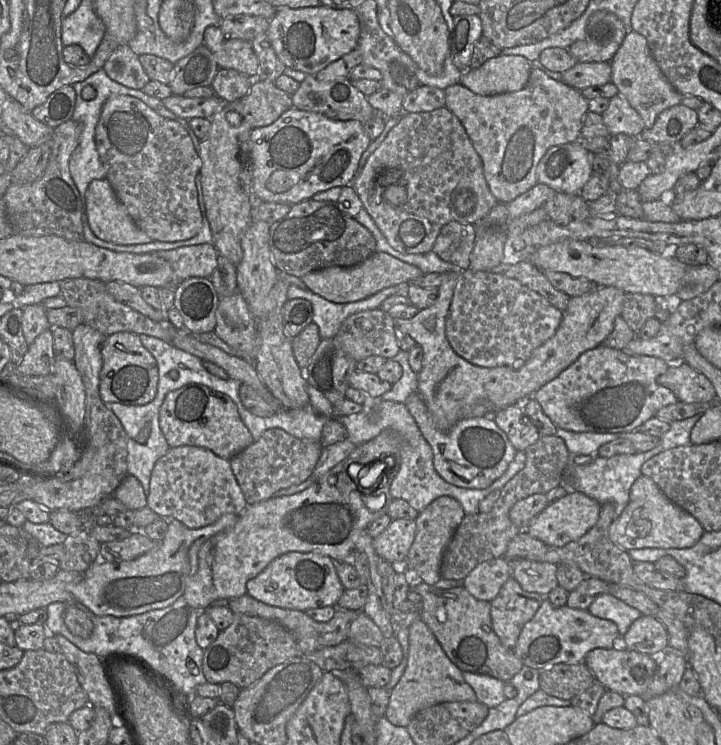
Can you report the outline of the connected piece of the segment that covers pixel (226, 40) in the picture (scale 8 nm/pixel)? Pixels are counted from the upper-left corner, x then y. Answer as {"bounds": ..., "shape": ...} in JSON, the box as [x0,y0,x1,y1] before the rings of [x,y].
{"bounds":[203,25,258,79],"shape":[[[218,25],[204,32],[203,44],[212,52],[219,68],[234,69],[250,79],[258,75],[258,59],[251,41],[226,37]]]}

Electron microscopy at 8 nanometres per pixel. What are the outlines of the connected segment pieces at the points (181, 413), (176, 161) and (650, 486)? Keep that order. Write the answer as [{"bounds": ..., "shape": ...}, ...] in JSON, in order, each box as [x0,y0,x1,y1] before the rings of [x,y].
[{"bounds":[159,383,253,460],"shape":[[[199,383],[168,392],[159,411],[159,426],[170,448],[196,446],[230,460],[250,446],[253,437],[229,396]]]},{"bounds":[95,95,202,241],"shape":[[[118,95],[102,107],[95,143],[118,200],[153,241],[189,240],[200,232],[202,218],[195,179],[201,159],[180,123],[162,117],[136,97]]]},{"bounds":[609,476,704,551],"shape":[[[639,476],[630,489],[629,501],[609,527],[610,540],[629,551],[642,548],[691,548],[702,537],[704,529],[686,510],[672,502],[649,477]]]}]

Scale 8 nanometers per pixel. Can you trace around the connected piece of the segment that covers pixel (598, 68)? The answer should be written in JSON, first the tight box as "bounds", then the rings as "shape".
{"bounds":[562,62,611,91],"shape":[[[577,62],[562,72],[562,82],[579,91],[611,81],[610,62]]]}

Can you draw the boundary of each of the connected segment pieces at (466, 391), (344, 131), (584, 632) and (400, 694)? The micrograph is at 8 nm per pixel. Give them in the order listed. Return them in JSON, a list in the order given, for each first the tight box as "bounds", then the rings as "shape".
[{"bounds":[393,269,625,431],"shape":[[[457,269],[446,272],[432,305],[419,310],[410,319],[393,319],[394,327],[408,334],[423,351],[422,369],[417,374],[417,392],[434,424],[442,431],[449,430],[462,419],[493,417],[497,411],[507,406],[521,405],[582,353],[601,345],[612,332],[615,318],[621,315],[625,293],[612,286],[595,286],[583,295],[570,297],[555,334],[536,348],[520,368],[476,366],[454,352],[445,334],[445,319],[459,272]]]},{"bounds":[249,107,372,205],"shape":[[[291,107],[272,124],[253,128],[249,134],[252,161],[252,193],[258,201],[294,205],[314,194],[351,185],[362,153],[372,141],[358,120],[334,121],[324,114]]]},{"bounds":[514,598,620,670],"shape":[[[546,598],[534,617],[522,628],[514,653],[524,665],[545,670],[558,663],[585,663],[586,655],[596,648],[611,649],[618,645],[620,633],[617,625],[608,619],[598,618],[587,609],[556,607]]]},{"bounds":[384,618,477,727],"shape":[[[419,618],[408,627],[409,649],[407,665],[396,686],[389,693],[384,717],[393,725],[407,727],[420,710],[444,702],[475,702],[477,696],[466,683],[462,671],[443,651],[429,627]]]}]

